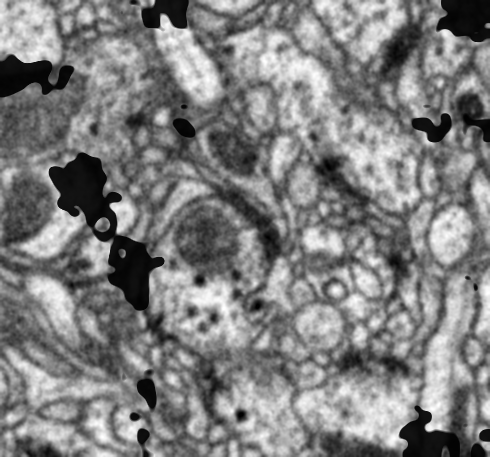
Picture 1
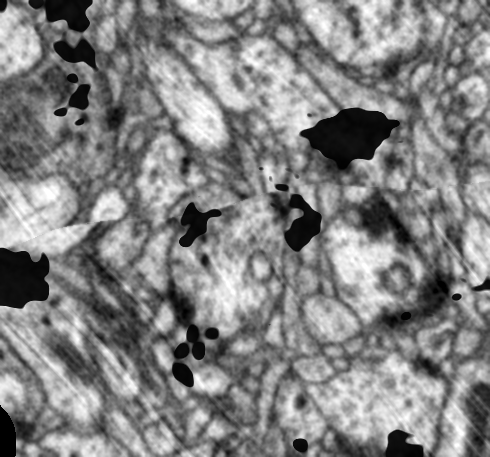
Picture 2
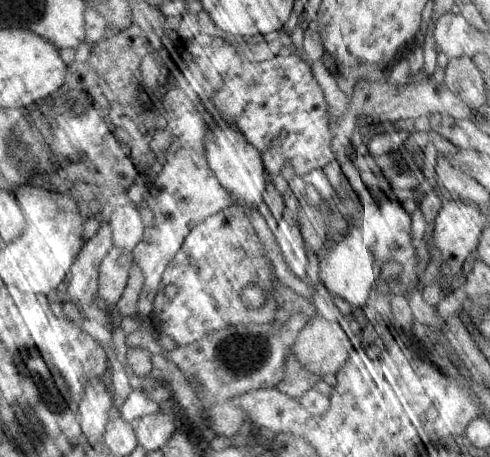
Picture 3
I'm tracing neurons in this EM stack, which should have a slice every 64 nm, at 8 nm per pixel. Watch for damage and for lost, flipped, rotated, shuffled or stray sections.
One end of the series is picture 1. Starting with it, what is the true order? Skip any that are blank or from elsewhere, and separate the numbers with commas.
1, 2, 3

